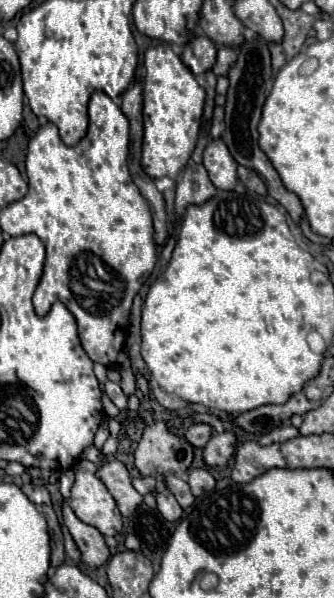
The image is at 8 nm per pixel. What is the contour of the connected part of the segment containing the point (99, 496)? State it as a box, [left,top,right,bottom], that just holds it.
[70,461,122,535]

